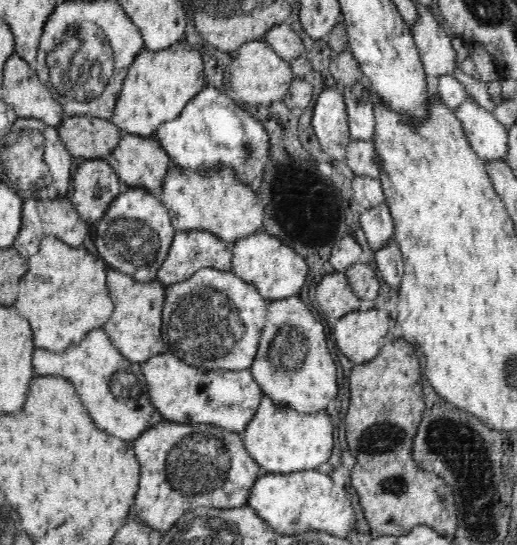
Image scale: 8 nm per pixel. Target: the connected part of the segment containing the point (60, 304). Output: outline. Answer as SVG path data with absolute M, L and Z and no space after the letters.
M49 235L27 262L28 272L20 280L16 308L30 322L36 347L52 352L66 351L70 344L80 342L86 332L103 328L114 303L106 288L108 264L102 258L93 256L82 246L73 248Z

